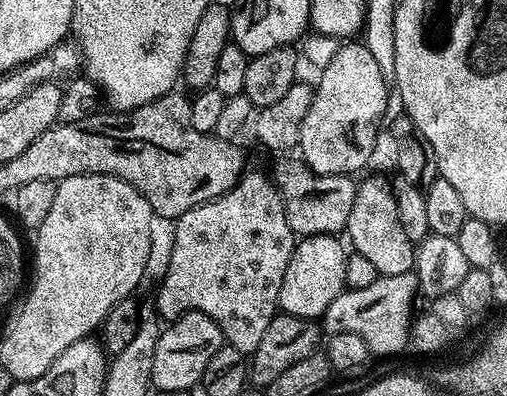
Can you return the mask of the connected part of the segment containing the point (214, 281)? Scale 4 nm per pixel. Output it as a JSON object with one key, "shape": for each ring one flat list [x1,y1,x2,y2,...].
{"shape":[[249,170,242,175,236,186,231,190,227,190,219,198,208,200,205,204,187,210,187,214,176,217,175,224,177,224,177,229,173,232,173,249,169,252,169,265,165,268,165,277,161,280,161,289,157,292,156,315,162,321,172,322,180,318,185,312,201,311,209,315,218,324,219,330,222,331,224,336,224,343,228,347,246,354,252,354,259,346,259,341,263,338,263,333,267,331,267,326,271,326,273,317,278,315,279,290,283,286,283,274,287,270,287,262,291,262,291,254,295,243,295,233,293,233,291,226,287,222,281,191,268,175,264,176,261,172]]}

